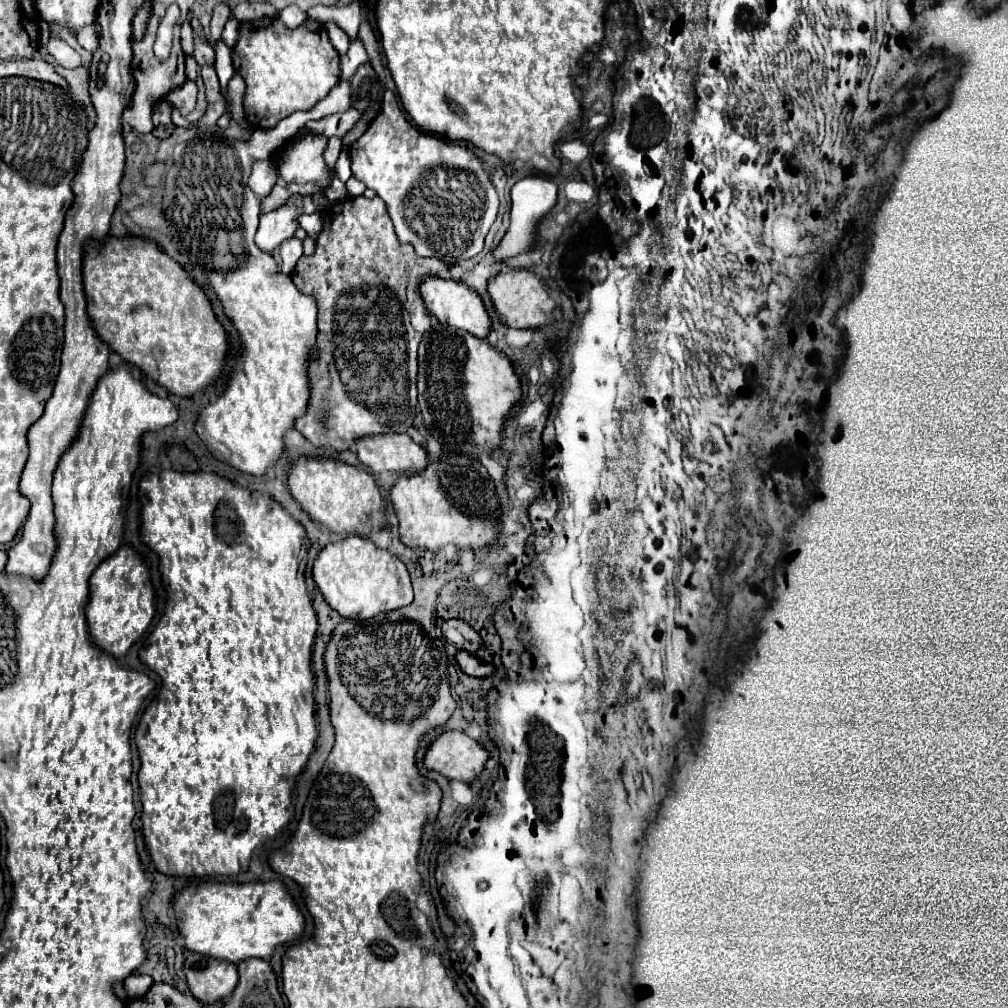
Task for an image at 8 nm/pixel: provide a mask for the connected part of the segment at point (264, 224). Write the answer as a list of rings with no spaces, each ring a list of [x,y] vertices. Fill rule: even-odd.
[[[291,195],[285,205],[277,207],[275,211],[261,215],[261,223],[259,223],[259,229],[257,229],[257,235],[255,235],[255,243],[263,251],[273,251],[283,241],[295,237],[295,231],[299,227],[297,217],[301,213],[305,213],[305,209],[311,209],[311,213],[317,211],[313,201],[309,201],[307,197]]]

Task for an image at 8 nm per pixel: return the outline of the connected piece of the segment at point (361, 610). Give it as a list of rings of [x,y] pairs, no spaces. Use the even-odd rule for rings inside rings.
[[[357,535],[323,547],[313,565],[313,579],[331,609],[345,619],[371,621],[379,613],[395,611],[413,601],[407,567],[389,551]]]

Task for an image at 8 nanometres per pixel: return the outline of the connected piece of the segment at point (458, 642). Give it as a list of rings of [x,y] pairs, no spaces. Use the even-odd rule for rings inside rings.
[[[449,619],[443,623],[443,639],[457,649],[465,649],[469,653],[477,653],[477,649],[483,647],[481,635],[461,619]]]

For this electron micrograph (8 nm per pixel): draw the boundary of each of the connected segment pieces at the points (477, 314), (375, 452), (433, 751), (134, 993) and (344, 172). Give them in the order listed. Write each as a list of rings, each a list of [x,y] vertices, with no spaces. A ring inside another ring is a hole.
[[[427,277],[421,281],[419,285],[421,289],[421,297],[427,305],[427,309],[431,313],[435,313],[435,317],[443,323],[443,325],[451,325],[455,329],[463,329],[479,339],[487,339],[487,335],[491,333],[491,319],[487,315],[487,309],[481,301],[481,297],[469,289],[467,285],[459,283],[459,281],[451,281],[451,279],[441,279],[441,277]]]
[[[407,433],[369,435],[357,441],[357,457],[373,473],[421,471],[429,465],[427,451]]]
[[[445,731],[431,743],[425,755],[425,767],[447,779],[471,783],[483,773],[487,759],[489,753],[479,741],[463,731]]]
[[[129,975],[123,981],[123,985],[125,985],[129,999],[133,999],[133,997],[141,997],[153,985],[153,979],[151,979],[151,975]]]
[[[341,151],[337,163],[335,163],[335,171],[337,171],[337,177],[345,183],[349,177],[351,177],[351,159],[349,159],[349,151]]]

